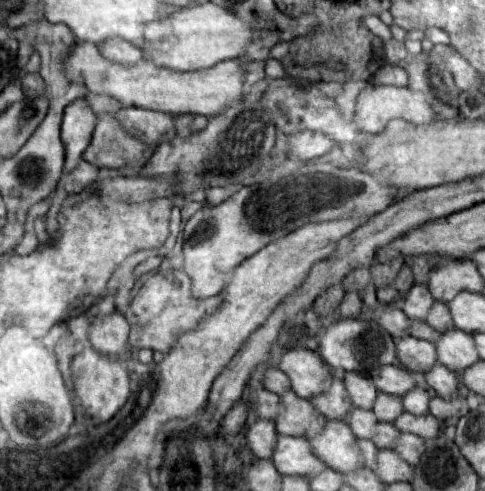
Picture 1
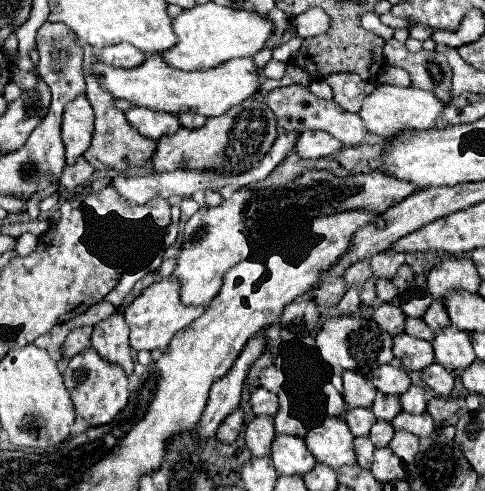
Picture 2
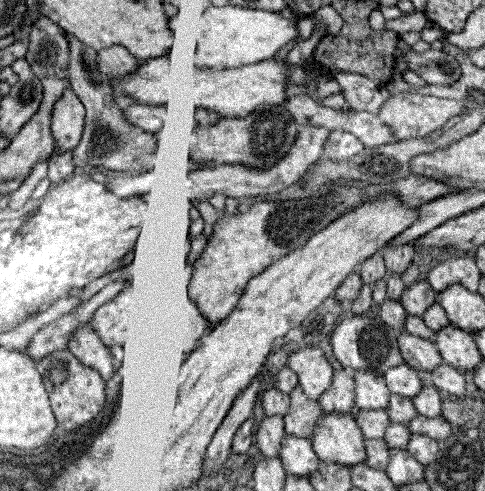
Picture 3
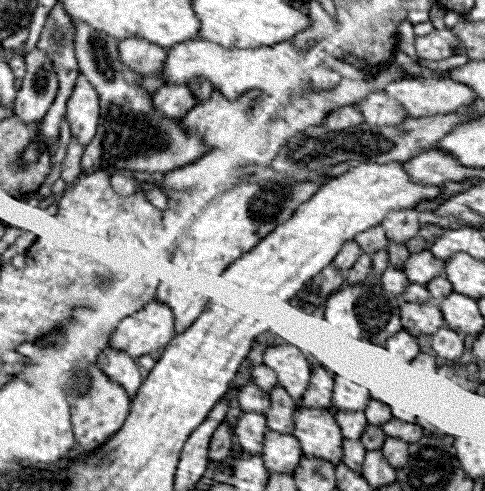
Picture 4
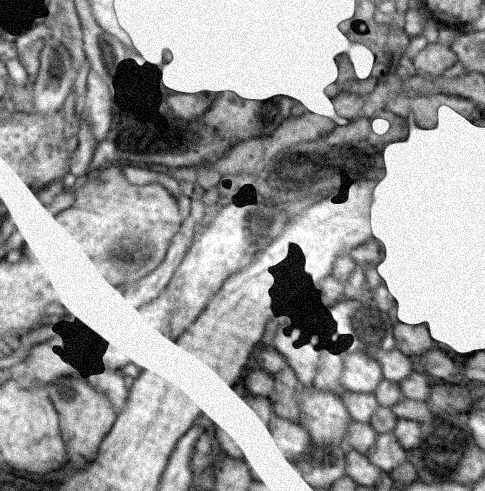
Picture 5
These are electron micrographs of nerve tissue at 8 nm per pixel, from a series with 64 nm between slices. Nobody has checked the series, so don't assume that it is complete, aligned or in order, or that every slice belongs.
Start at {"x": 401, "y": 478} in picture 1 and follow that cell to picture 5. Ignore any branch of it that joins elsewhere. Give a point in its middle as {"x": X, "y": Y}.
{"x": 387, "y": 453}

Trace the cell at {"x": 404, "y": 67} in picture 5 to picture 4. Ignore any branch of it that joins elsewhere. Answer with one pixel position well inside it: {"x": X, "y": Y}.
{"x": 406, "y": 35}

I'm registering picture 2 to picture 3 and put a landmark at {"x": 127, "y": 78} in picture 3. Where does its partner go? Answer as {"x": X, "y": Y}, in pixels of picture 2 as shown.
{"x": 137, "y": 80}

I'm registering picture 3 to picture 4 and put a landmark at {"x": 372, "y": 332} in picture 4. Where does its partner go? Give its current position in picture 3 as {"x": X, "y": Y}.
{"x": 371, "y": 360}

